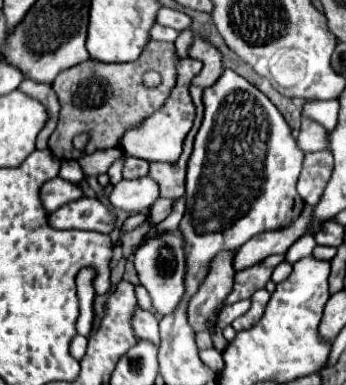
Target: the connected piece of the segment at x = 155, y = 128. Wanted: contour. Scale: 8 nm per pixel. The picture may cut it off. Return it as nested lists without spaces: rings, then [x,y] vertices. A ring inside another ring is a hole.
[[[191,58],[179,60],[179,64],[177,64],[177,72],[179,72],[177,74],[177,86],[173,88],[165,106],[159,108],[157,112],[153,112],[139,128],[131,128],[125,132],[125,136],[121,140],[121,148],[129,156],[137,156],[137,158],[143,158],[149,162],[175,162],[175,160],[179,160],[183,140],[185,140],[185,136],[191,130],[193,120],[195,120],[195,106],[193,106],[191,96],[189,96],[189,86],[191,86],[191,80],[201,72],[201,66],[203,64],[199,60],[191,60]]]

